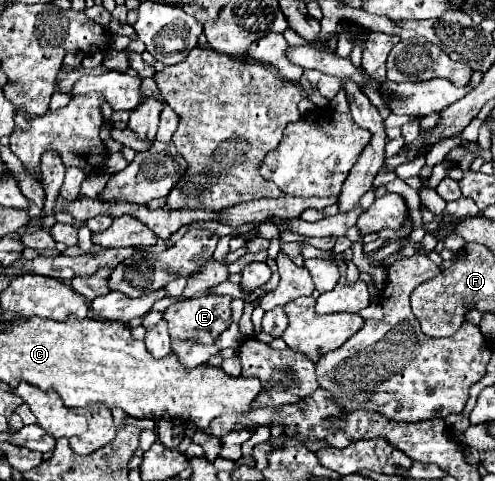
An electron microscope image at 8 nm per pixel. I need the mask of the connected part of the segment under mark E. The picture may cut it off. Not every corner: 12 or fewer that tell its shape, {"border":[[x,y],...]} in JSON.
{"border":[[231,297],[175,301],[171,339],[213,345],[231,325]]}

